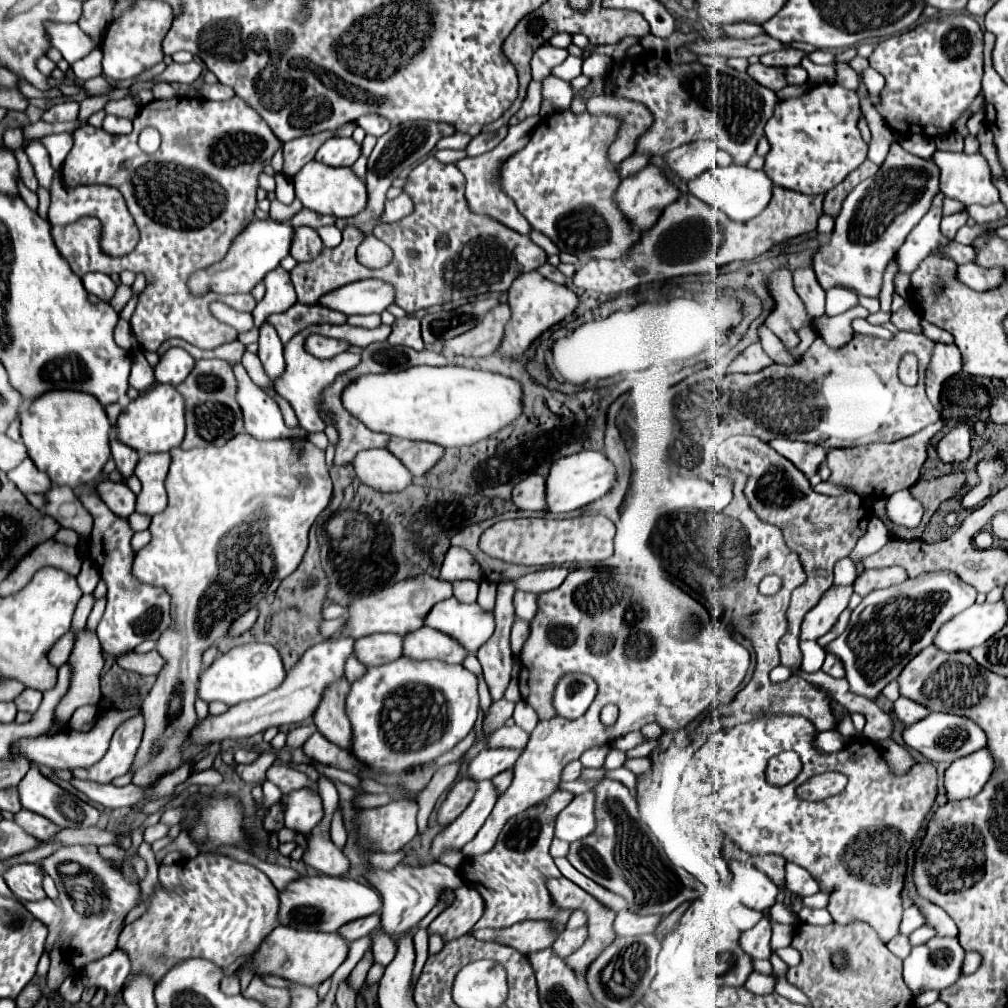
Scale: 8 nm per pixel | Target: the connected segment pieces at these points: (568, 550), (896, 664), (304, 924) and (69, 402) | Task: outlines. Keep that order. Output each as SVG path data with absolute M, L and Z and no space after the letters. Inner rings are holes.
M603 515L575 519L513 519L483 531L479 547L495 559L515 565L563 565L569 561L603 561L613 555L615 525Z
M951 571L923 573L917 579L907 579L901 585L873 591L863 597L863 601L853 609L847 629L825 645L825 651L839 657L843 663L851 693L875 701L883 687L897 679L903 667L921 649L931 645L939 627L971 607L975 597L977 591Z
M329 875L299 877L279 893L279 923L307 931L331 933L337 931L341 925L373 915L379 909L381 909L379 895L367 885L361 885L359 881L347 877L329 877Z
M47 391L39 399L35 399L27 411L21 413L21 437L25 447L29 449L31 461L37 465L39 471L47 473L55 485L69 485L71 489L85 483L95 483L95 479L99 477L111 453L109 429L111 423L103 405L99 405L93 395L87 395L83 391Z

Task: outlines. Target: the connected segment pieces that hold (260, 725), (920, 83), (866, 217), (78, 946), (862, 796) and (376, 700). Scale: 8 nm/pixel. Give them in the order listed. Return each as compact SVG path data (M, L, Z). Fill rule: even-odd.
M331 637L323 643L317 643L313 645L311 649L307 649L303 653L303 657L299 659L299 663L295 663L283 683L275 689L275 691L269 691L267 695L259 697L259 699L251 699L247 703L237 703L233 707L229 707L225 713L221 715L207 715L205 719L197 719L197 725L191 727L191 733L187 733L187 741L191 741L193 745L207 745L207 743L221 743L225 739L243 739L243 737L251 737L255 733L261 733L269 727L277 727L277 725L291 725L291 723L305 723L307 719L311 719L321 703L321 697L323 697L323 691L335 683L339 677L343 677L345 673L345 661L347 657L353 653L353 639L349 637Z
M963 13L931 19L927 23L917 25L911 31L883 39L869 57L869 63L887 79L885 89L881 91L881 105L877 105L877 111L895 131L899 133L913 131L929 137L943 135L953 129L957 117L973 103L973 99L981 91L983 31L971 15L963 15Z
M891 143L889 155L873 181L865 179L847 195L839 215L835 217L831 241L825 247L819 247L815 253L813 271L819 285L825 291L831 287L847 287L857 295L877 297L887 263L903 245L903 239L907 239L915 223L919 223L919 219L927 213L937 191L937 165L931 159L927 161L915 157L903 151L897 143Z
M95 845L63 847L63 849L55 851L53 855L49 855L47 859L43 859L41 865L53 877L59 897L57 897L57 901L25 903L25 907L33 913L35 919L41 919L49 927L45 951L51 953L53 947L59 947L59 949L69 947L67 959L69 959L71 967L77 971L75 975L81 975L83 969L87 967L87 963L109 955L117 947L117 937L119 937L121 929L125 927L125 917L139 903L139 897L141 897L139 883L123 877L121 869L113 861L103 859L97 853ZM65 863L77 863L89 875L87 879L83 875L83 887L89 887L89 889L83 889L83 899L75 899L67 893L65 879L59 871L59 867Z
M761 713L753 721L721 729L709 735L703 749L699 749L699 763L695 757L695 775L703 775L707 779L707 789L721 797L721 811L725 815L717 819L721 829L721 837L741 851L749 855L781 855L785 861L793 861L805 867L813 879L819 883L819 889L829 895L827 911L831 913L833 921L839 925L847 925L855 919L869 923L877 935L887 943L899 933L899 923L903 915L903 883L907 871L907 851L913 847L917 833L923 827L931 807L937 799L937 769L931 761L915 761L915 767L907 775L895 775L887 763L883 763L883 755L879 755L879 745L867 739L865 735L857 735L855 739L847 741L845 747L837 753L823 755L813 747L815 741L815 727L809 719L801 715L785 715L785 713ZM793 749L799 753L803 771L785 787L769 785L765 779L767 761L781 753ZM825 771L839 771L843 773L849 783L847 787L823 801L803 801L797 797L795 789L813 775Z
M397 659L379 667L369 667L367 673L351 685L347 697L347 717L353 727L353 753L369 767L381 773L407 771L441 753L453 749L475 725L479 709L477 677L463 665L449 665L443 661L411 661Z

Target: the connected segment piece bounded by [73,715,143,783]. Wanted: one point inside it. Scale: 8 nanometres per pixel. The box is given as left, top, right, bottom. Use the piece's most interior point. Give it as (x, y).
(118, 760)

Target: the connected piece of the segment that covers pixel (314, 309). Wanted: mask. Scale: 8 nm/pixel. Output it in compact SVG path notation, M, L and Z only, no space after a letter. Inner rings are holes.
M295 303L291 309L283 311L283 313L275 313L271 315L267 321L275 323L275 329L279 333L279 339L283 343L287 343L293 335L297 335L299 331L303 331L307 325L313 323L335 323L335 325L343 325L347 319L347 315L321 307L321 305L303 305L303 303Z

